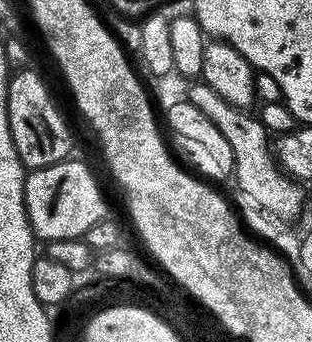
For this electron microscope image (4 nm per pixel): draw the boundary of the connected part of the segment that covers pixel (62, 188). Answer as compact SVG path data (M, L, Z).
M68 159L58 161L49 167L30 170L23 178L23 194L31 232L40 242L61 239L82 238L89 227L105 217L103 193L83 161Z

